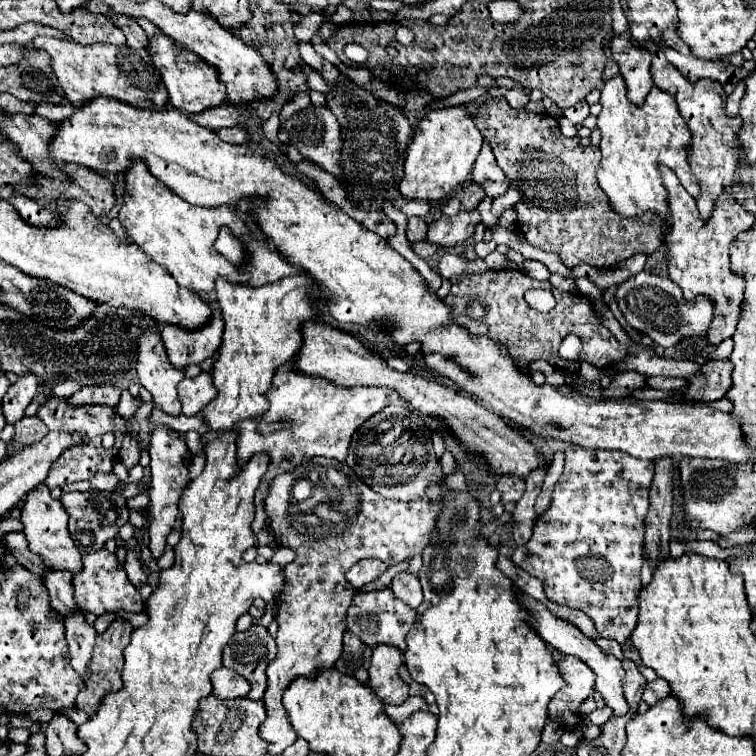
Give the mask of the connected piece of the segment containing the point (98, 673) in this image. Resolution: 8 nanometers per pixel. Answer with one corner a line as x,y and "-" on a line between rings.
118,618
106,632
96,636
96,646
94,646
92,658
88,662
88,678
84,680
86,688
84,688
82,696
78,696
78,700
76,700
76,708
86,712
88,716
92,716
96,712
96,706
100,704
100,700
106,694
118,692
118,686
122,686
122,680
120,680
120,672
122,672
122,664
124,664
122,652
124,652
124,648
130,642
130,632
132,632
132,624
122,620
122,618

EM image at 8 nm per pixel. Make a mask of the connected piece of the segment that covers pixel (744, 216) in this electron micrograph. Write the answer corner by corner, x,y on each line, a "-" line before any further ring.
658,166
658,170
662,174
662,184
668,190
668,208
670,208
668,232
664,236
668,276
682,288
684,298
692,300
696,294
706,294
716,302
714,320
708,330
708,340
712,344
720,344
736,330
740,302
744,298
744,284
746,284
744,276
736,274
730,268
730,246
738,238
738,234
748,232
752,228
754,216
748,214
748,210
732,196
734,184
730,184
728,190
716,198
710,218
702,220
696,210
694,198
684,190
676,174
666,166

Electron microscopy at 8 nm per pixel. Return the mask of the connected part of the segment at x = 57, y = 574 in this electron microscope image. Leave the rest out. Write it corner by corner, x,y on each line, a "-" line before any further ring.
48,570
42,576
42,582
50,594
50,606
60,616
66,616
66,614
78,610
78,606
72,598
72,574
68,570

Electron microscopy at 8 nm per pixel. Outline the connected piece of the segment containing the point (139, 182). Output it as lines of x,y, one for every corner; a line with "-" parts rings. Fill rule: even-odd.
132,158
130,168
124,172
124,182
124,206
118,212
118,220
126,228
128,238
138,244
148,256
152,256
160,266
164,266
182,288
194,292
210,292
214,290
214,282
218,276
230,282
262,286
276,282
284,276
302,272
298,266
286,262
270,242
258,238
246,226
240,212
230,206
190,206
178,194
172,194
172,190
162,186
160,180
152,178
148,166
140,158
-
220,226
228,226
236,236
246,242
246,250
250,256
246,266
232,266
230,262
226,262
224,256
216,252
214,240
218,238

